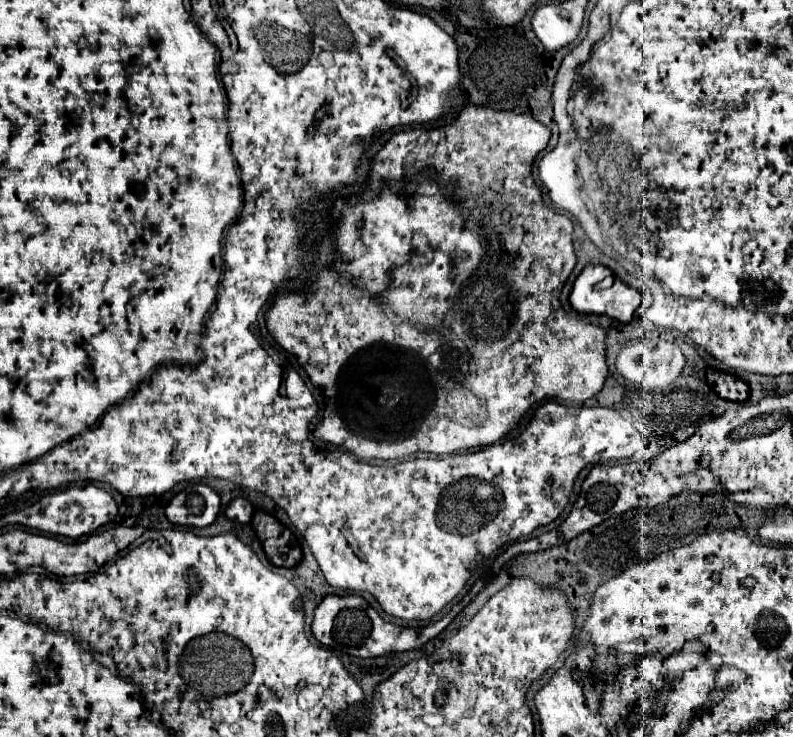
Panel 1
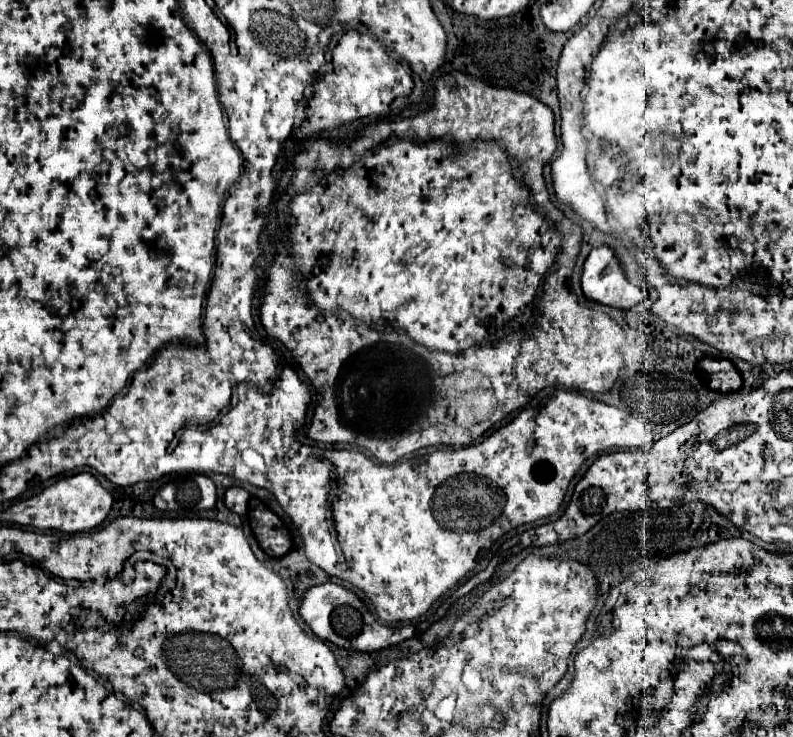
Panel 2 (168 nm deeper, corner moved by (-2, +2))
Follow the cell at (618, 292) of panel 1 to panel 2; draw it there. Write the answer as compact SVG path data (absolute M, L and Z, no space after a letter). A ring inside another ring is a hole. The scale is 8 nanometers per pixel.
M598 247L592 249L586 263L584 263L584 273L582 273L582 291L586 295L586 299L602 303L602 305L610 305L616 309L632 309L638 303L642 303L646 299L646 291L640 287L634 287L628 283L628 279L622 273L622 267L614 255L614 251L610 247ZM608 267L608 273L602 275L602 271Z

